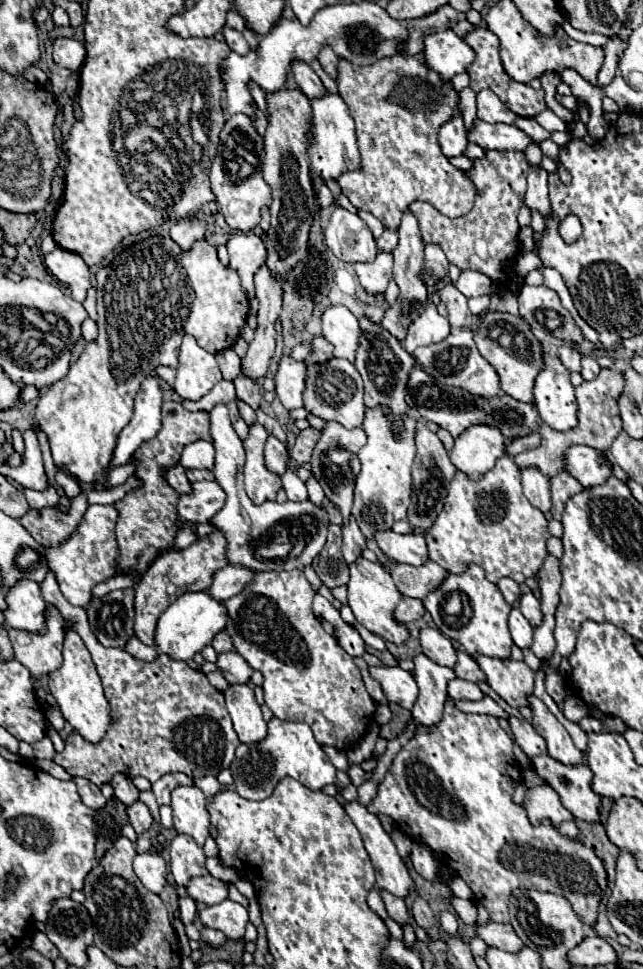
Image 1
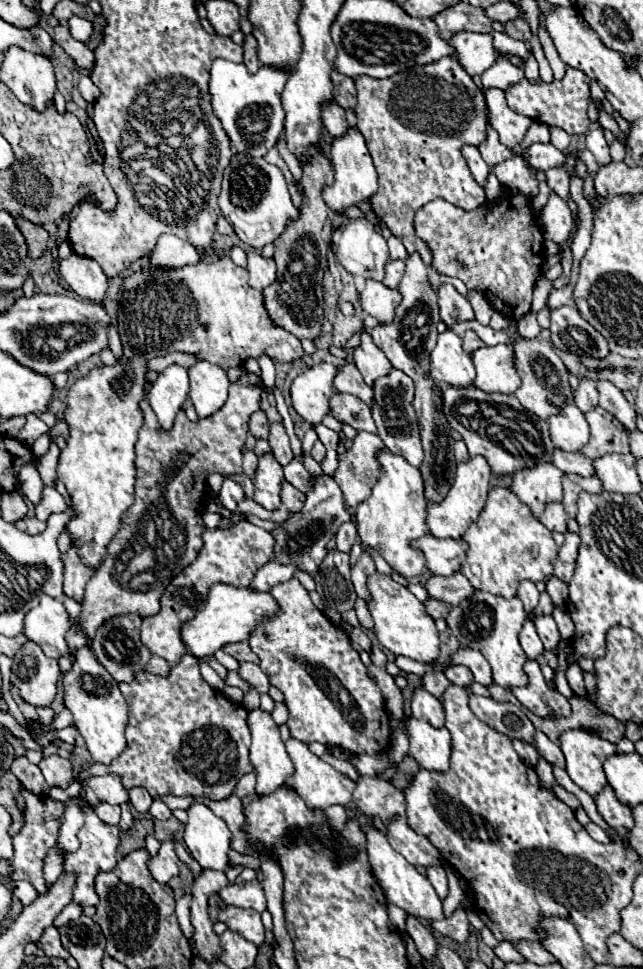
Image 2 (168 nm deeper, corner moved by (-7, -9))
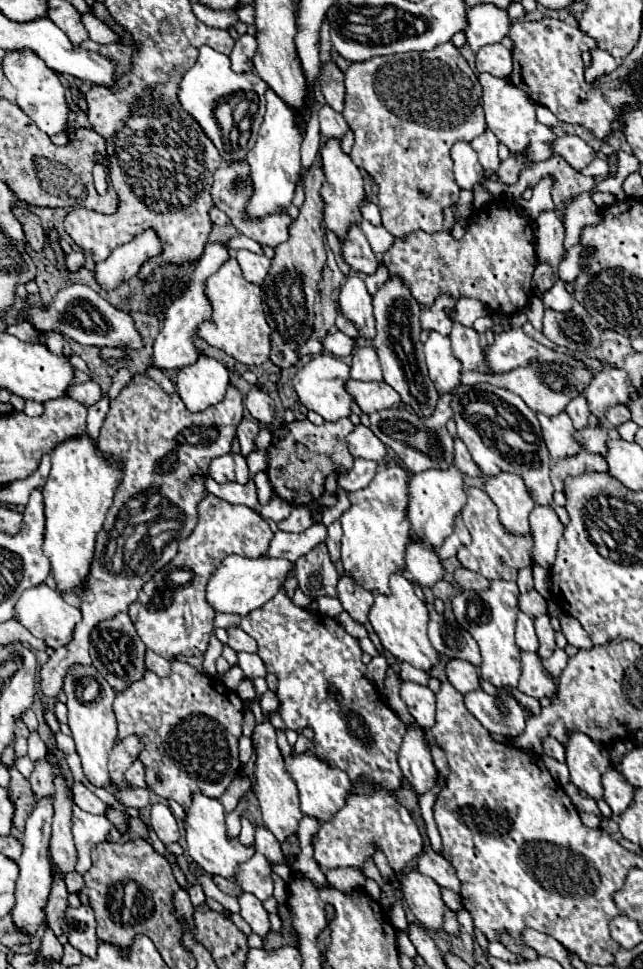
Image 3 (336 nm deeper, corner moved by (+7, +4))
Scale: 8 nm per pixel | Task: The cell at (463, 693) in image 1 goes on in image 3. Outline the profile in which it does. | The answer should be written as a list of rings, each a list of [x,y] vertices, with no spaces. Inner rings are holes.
[[[470,691],[464,695],[468,711],[486,727],[490,733],[500,733],[506,737],[522,735],[524,711],[510,693],[492,697],[484,691]]]

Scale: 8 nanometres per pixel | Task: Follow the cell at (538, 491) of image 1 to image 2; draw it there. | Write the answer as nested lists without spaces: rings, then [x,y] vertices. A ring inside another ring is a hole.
[[[548,502],[542,516],[540,516],[540,522],[548,528],[548,530],[556,530],[556,532],[566,532],[566,512],[564,512],[564,506],[560,502]]]

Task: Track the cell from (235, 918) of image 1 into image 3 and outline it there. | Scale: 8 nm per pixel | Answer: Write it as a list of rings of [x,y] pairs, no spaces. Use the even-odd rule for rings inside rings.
[[[244,893],[238,897],[240,899],[240,915],[248,921],[248,925],[252,927],[254,933],[258,933],[260,937],[266,937],[270,933],[270,919],[268,919],[268,911],[264,909],[262,901],[256,895]]]

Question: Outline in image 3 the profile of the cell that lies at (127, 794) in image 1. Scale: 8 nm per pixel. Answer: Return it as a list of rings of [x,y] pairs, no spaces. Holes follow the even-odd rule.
[[[136,761],[128,771],[126,771],[126,781],[134,787],[146,787],[146,779],[144,779],[144,765],[142,761]]]

